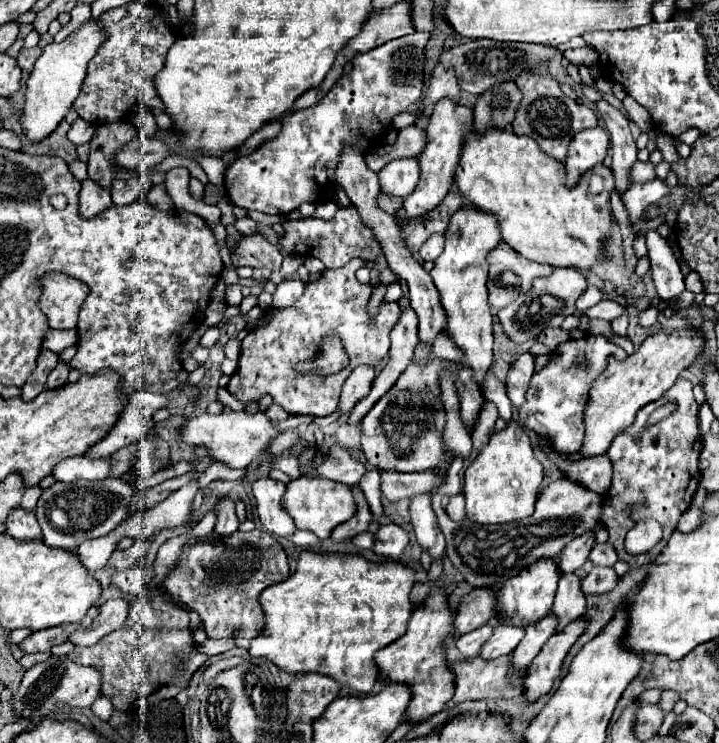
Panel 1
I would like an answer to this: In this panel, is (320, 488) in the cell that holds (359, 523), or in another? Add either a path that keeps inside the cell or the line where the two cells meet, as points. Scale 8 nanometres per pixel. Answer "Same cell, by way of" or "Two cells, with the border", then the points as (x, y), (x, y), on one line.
Two cells, with the border (328, 542), (334, 528), (337, 528), (344, 522), (348, 522), (350, 518), (355, 516), (357, 504), (351, 487)

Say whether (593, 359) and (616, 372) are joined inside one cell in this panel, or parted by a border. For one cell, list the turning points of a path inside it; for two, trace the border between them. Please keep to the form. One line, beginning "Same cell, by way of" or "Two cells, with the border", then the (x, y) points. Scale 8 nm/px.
Two cells, with the border (582, 444), (586, 435), (584, 414), (589, 393), (595, 379), (598, 379), (599, 375), (606, 371), (610, 360), (624, 361), (629, 355)

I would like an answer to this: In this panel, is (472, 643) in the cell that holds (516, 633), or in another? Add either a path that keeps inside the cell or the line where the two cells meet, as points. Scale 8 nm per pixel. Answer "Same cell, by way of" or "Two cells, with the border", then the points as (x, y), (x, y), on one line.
Two cells, with the border (481, 657), (481, 651), (484, 647), (484, 644), (486, 644), (486, 642), (491, 638), (491, 635), (493, 634), (495, 628), (494, 624)

